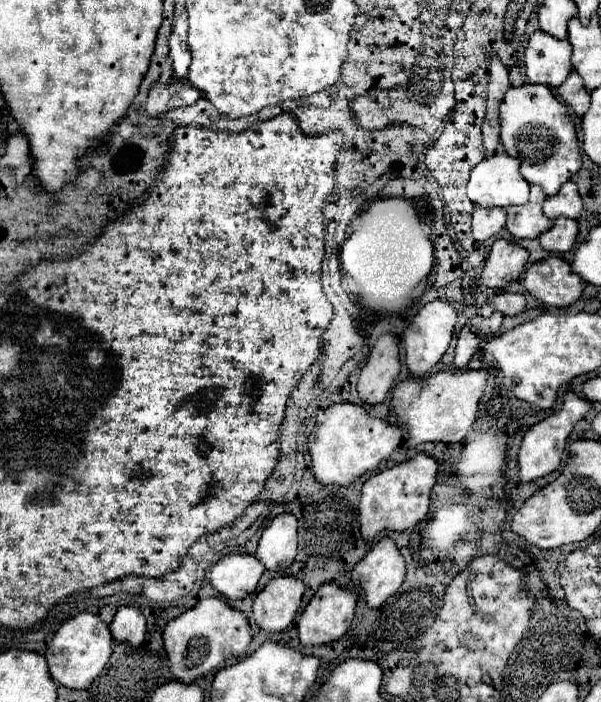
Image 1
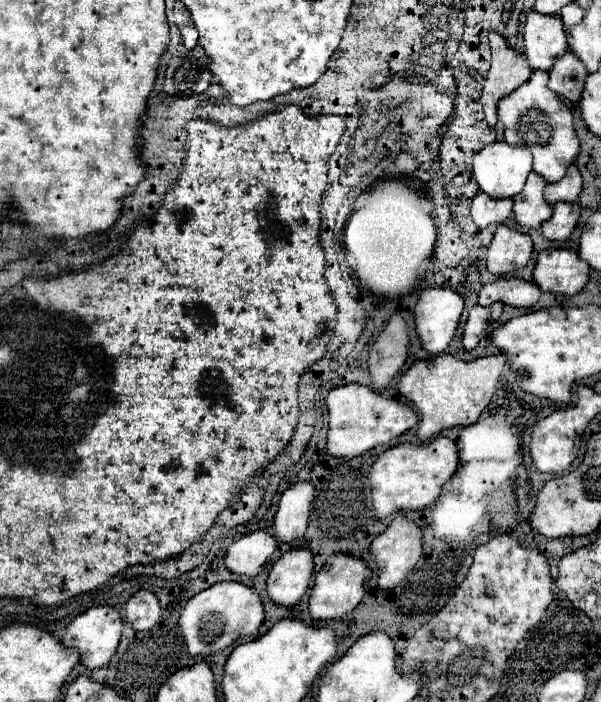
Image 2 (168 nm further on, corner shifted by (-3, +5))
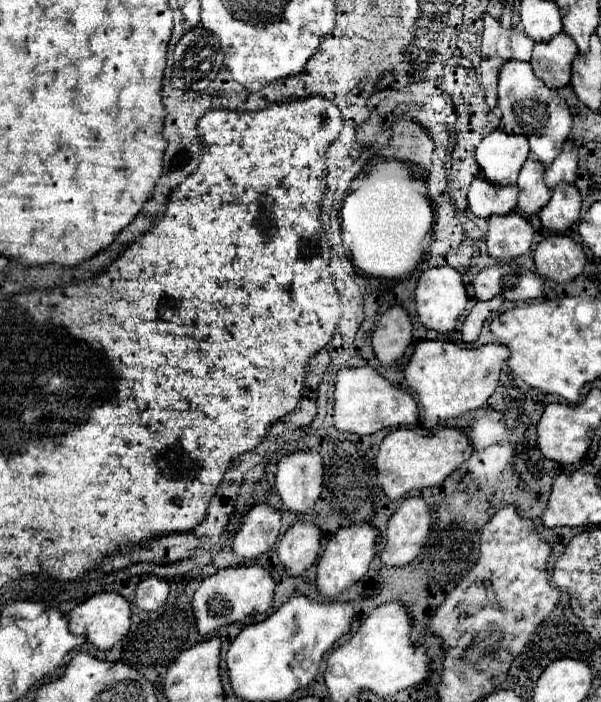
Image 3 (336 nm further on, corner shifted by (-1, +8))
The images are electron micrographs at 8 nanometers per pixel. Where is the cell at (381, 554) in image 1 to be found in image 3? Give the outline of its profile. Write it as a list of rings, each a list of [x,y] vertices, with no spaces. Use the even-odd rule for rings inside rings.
[[[420,496],[406,498],[388,520],[386,546],[380,558],[386,566],[404,566],[412,562],[428,540],[430,532],[430,506]]]

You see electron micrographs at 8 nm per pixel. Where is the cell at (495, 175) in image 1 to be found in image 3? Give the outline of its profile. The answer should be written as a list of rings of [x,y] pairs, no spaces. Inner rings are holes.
[[[504,130],[488,134],[478,150],[476,160],[484,176],[494,184],[516,184],[522,164],[530,154],[530,146],[522,136],[510,136]]]

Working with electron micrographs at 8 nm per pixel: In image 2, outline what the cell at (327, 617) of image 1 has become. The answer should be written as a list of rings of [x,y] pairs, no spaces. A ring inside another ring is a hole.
[[[332,555],[326,565],[316,575],[316,585],[310,595],[310,617],[314,621],[330,621],[340,619],[356,609],[356,605],[362,601],[362,597],[368,591],[368,581],[372,577],[372,571],[362,559],[350,557],[350,555]]]

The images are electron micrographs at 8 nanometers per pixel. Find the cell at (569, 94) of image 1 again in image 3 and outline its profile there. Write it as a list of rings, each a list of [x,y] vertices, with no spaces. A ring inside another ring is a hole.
[[[562,32],[550,38],[550,42],[534,44],[532,52],[532,68],[534,74],[548,86],[548,88],[564,88],[570,82],[570,68],[572,58],[578,54],[574,40]]]

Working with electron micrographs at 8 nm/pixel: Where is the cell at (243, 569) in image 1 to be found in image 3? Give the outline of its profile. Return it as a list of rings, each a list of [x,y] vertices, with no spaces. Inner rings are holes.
[[[266,502],[254,504],[234,538],[236,554],[254,560],[274,548],[280,536],[280,512]]]

